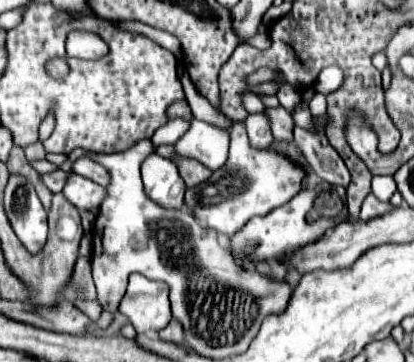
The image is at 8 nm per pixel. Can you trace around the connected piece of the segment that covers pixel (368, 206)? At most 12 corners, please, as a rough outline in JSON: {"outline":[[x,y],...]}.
{"outline":[[369,193],[361,207],[361,221],[381,217],[393,209]]}

